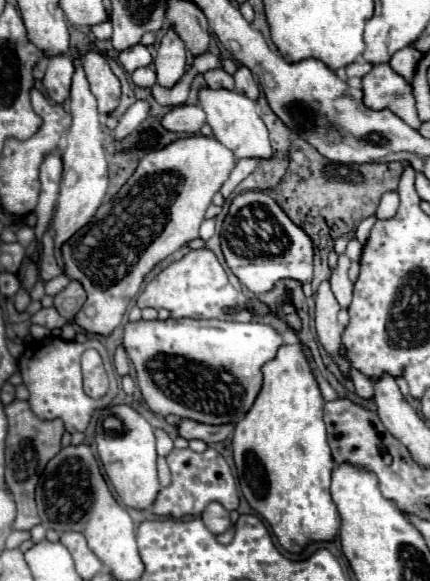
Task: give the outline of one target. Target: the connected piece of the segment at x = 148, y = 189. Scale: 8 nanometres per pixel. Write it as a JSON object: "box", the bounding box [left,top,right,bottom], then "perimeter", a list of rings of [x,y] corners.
{"box":[60,135,232,335],"perimeter":[[[204,135],[178,139],[142,157],[116,199],[102,203],[92,223],[84,225],[60,249],[64,275],[80,281],[88,295],[76,313],[76,323],[84,331],[110,335],[122,323],[128,303],[138,295],[144,277],[168,255],[198,237],[204,213],[232,169],[232,151],[214,137]]]}

